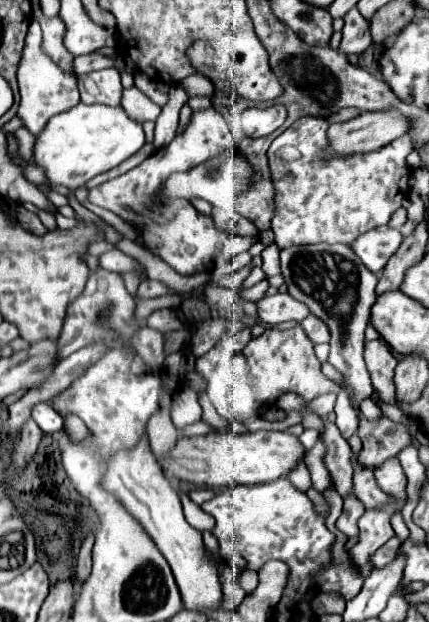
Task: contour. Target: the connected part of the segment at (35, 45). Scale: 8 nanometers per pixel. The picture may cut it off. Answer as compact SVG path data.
M32 19L29 24L25 46L23 48L23 57L18 65L17 81L20 92L19 117L23 119L25 127L37 135L45 123L63 111L69 111L79 103L79 93L77 93L77 79L75 75L63 73L49 57L41 53L41 29L39 23Z

